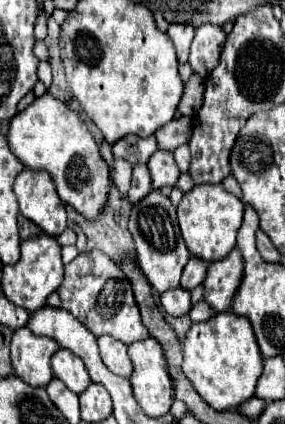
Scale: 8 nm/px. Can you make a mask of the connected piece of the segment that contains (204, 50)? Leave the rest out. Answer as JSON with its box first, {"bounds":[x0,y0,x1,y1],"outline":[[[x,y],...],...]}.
{"bounds":[188,25,226,77],"outline":[[[202,25],[196,29],[192,49],[190,49],[190,59],[188,59],[194,73],[206,77],[214,69],[214,65],[218,65],[224,39],[226,35],[222,33],[220,27]]]}

